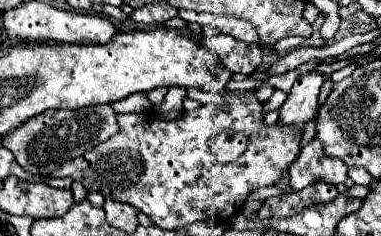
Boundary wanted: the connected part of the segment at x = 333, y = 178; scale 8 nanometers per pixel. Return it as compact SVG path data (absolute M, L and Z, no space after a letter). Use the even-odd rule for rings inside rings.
M315 139L305 145L297 157L297 161L289 169L291 187L295 191L305 189L313 183L329 183L343 185L347 181L347 167L339 159L331 159L323 155L323 145Z

